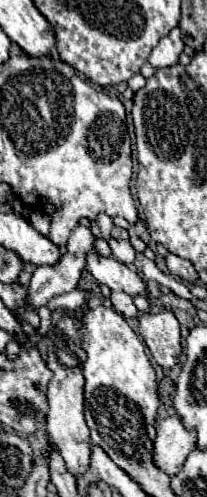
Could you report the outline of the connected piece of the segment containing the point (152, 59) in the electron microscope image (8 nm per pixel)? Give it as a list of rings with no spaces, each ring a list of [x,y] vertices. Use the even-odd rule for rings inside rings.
[[[173,29],[167,37],[163,37],[157,47],[149,55],[149,63],[155,69],[161,67],[171,67],[179,63],[179,55],[183,53],[183,39],[179,35],[179,29]]]

